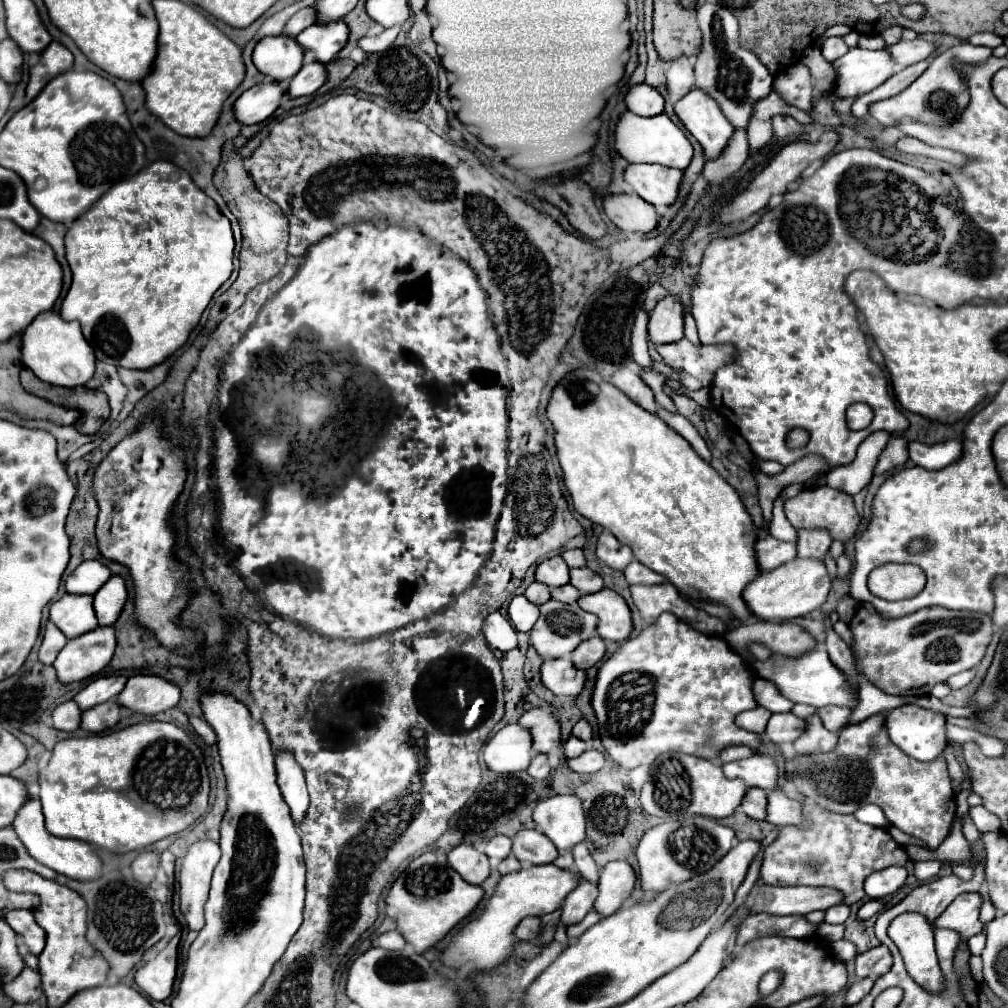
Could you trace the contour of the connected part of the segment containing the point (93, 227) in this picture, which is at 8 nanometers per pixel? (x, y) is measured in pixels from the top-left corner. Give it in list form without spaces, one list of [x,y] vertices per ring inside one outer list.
[[[157,160],[149,166],[145,166],[141,172],[137,172],[135,176],[121,180],[119,184],[115,184],[113,188],[109,188],[83,216],[79,216],[79,220],[73,222],[73,226],[67,230],[65,234],[65,258],[69,262],[73,280],[71,286],[61,302],[61,318],[63,320],[77,320],[81,324],[83,336],[87,338],[87,342],[91,344],[91,348],[95,350],[97,360],[103,362],[111,362],[117,366],[125,366],[125,368],[137,368],[137,370],[147,370],[159,362],[163,362],[167,356],[171,356],[177,348],[181,348],[187,338],[189,332],[197,326],[203,310],[209,306],[213,294],[223,286],[223,282],[231,276],[231,260],[233,260],[233,232],[231,232],[231,222],[219,212],[217,204],[203,192],[199,190],[191,176],[177,168],[171,162],[165,160]]]

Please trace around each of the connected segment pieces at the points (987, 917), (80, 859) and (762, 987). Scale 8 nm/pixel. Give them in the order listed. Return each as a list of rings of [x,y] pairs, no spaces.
[[[987,893],[982,894],[983,897],[983,904],[981,907],[981,912],[980,912],[980,920],[983,922],[984,925],[988,924],[995,918],[995,907],[991,903]]]
[[[27,794],[27,802],[19,808],[15,820],[13,820],[13,830],[17,832],[19,840],[25,844],[25,848],[31,852],[35,860],[41,864],[49,866],[51,870],[65,874],[73,880],[97,880],[101,876],[101,860],[99,856],[91,850],[91,846],[83,840],[71,840],[71,838],[57,838],[47,832],[45,822],[43,822],[43,812],[41,812],[41,802],[37,796]]]
[[[773,970],[773,972],[767,972],[763,978],[761,978],[761,984],[759,984],[759,998],[765,998],[769,996],[783,980],[783,974],[779,970]]]

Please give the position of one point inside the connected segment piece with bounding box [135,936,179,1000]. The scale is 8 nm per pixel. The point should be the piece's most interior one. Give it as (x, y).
(155, 978)

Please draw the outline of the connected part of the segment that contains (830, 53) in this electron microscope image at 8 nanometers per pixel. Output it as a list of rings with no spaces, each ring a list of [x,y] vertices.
[[[827,38],[827,40],[823,42],[823,46],[821,46],[821,52],[823,52],[825,60],[829,60],[829,62],[837,60],[837,58],[843,56],[847,50],[849,50],[849,46],[843,42],[843,38]]]

